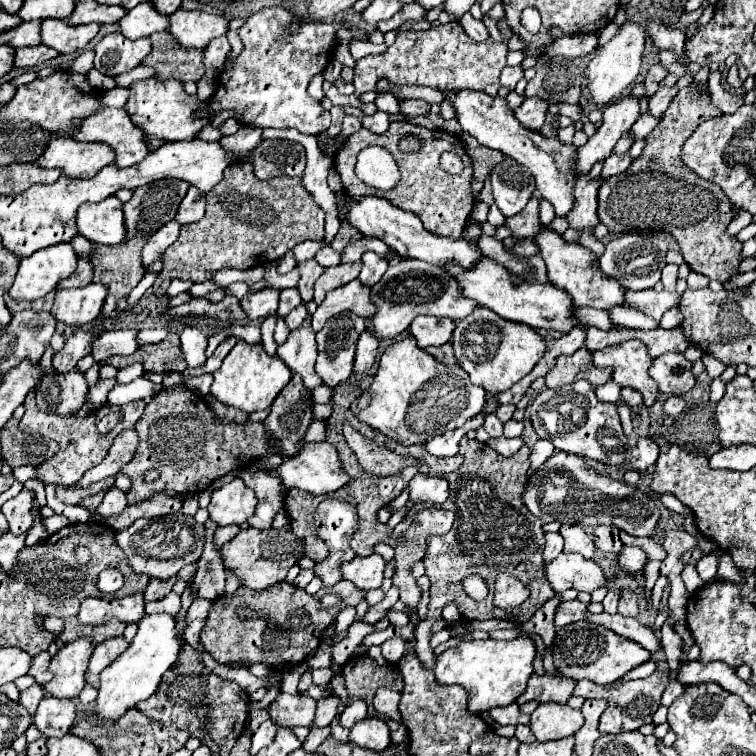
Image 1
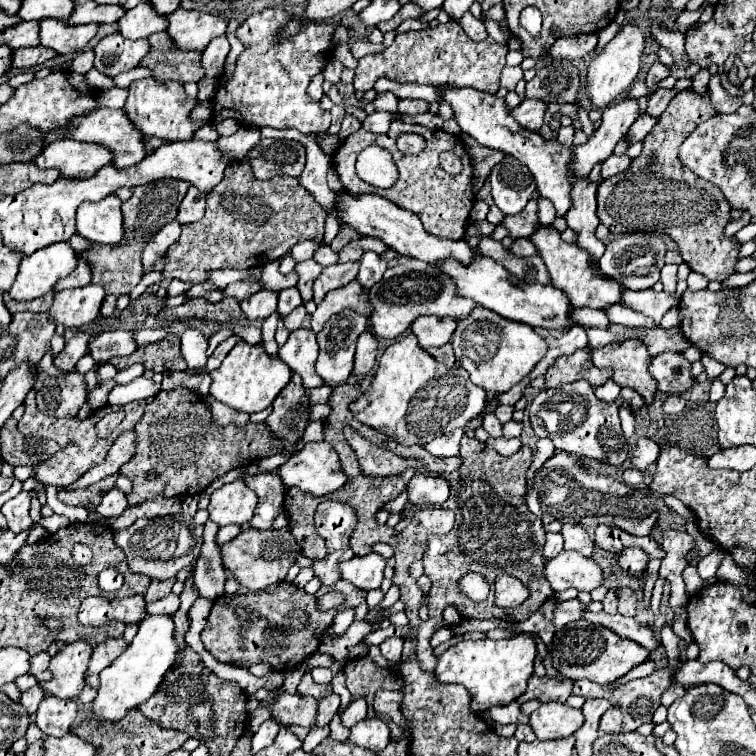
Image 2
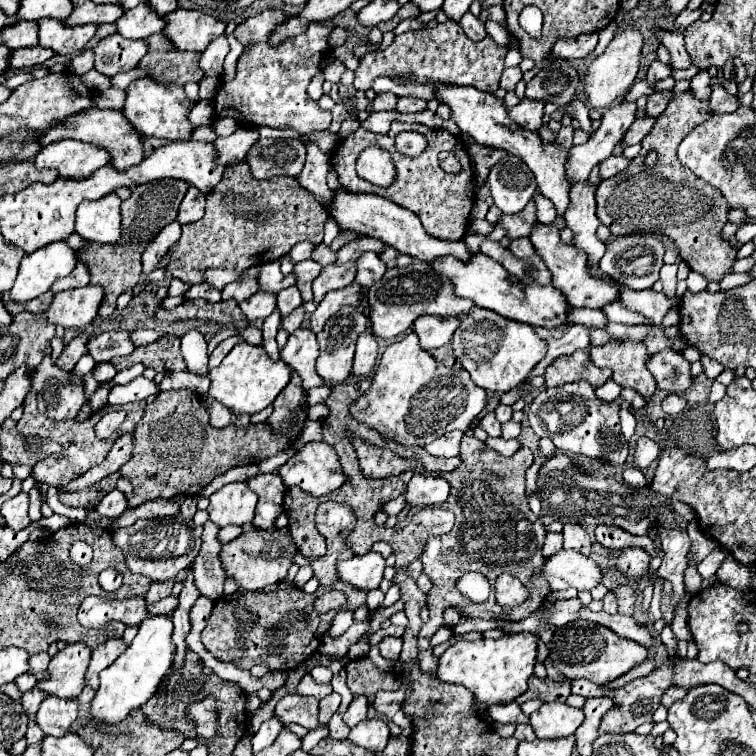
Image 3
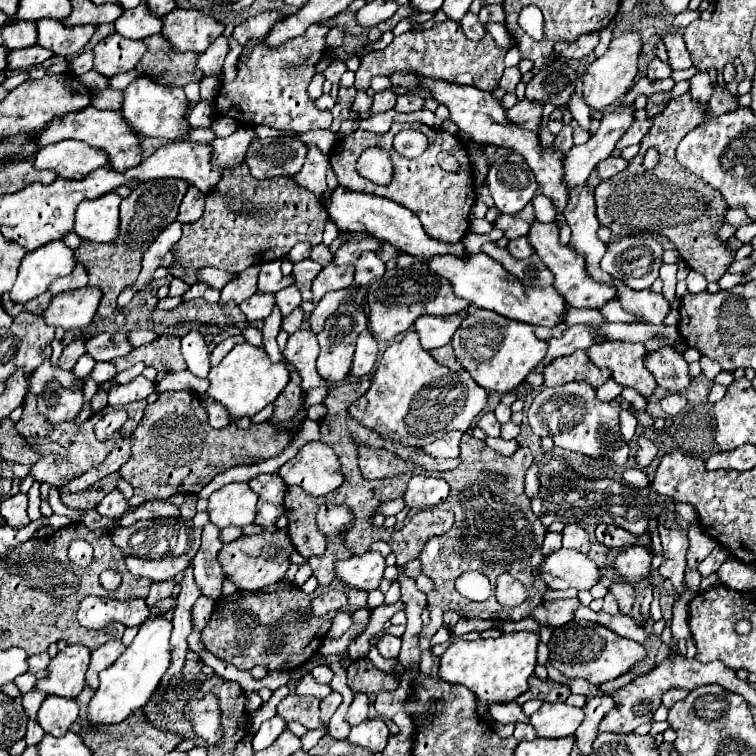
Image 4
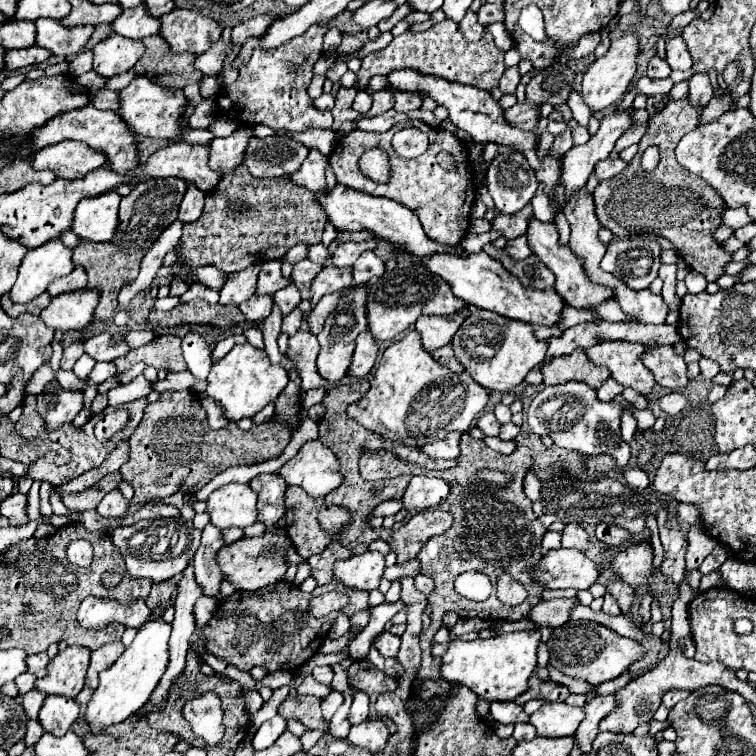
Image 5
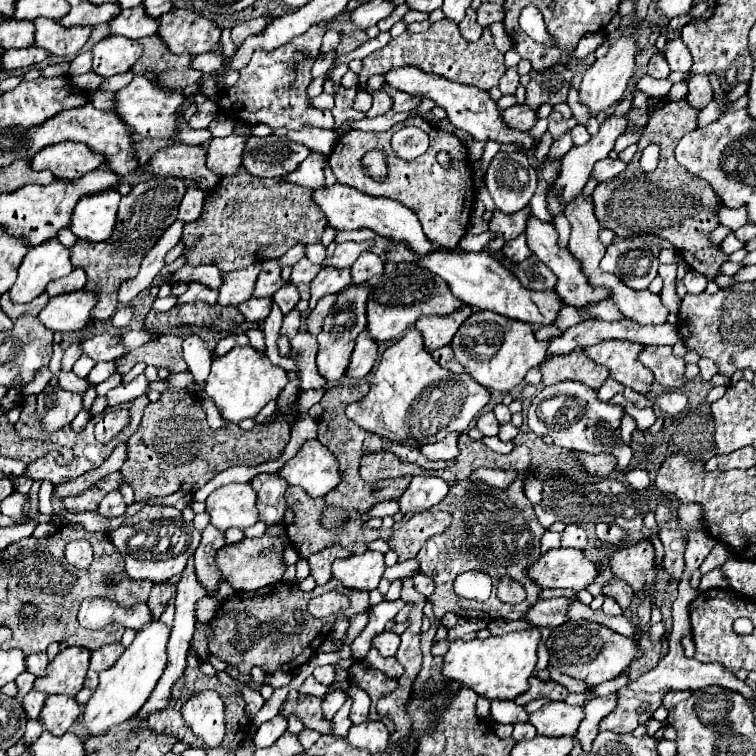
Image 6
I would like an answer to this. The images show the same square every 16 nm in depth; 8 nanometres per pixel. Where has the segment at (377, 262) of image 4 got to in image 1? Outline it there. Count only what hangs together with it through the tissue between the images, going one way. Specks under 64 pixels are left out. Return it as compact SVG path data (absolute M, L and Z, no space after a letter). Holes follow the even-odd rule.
M366 252L362 256L362 268L360 268L358 280L370 288L372 284L376 284L382 278L386 268L388 268L388 262L382 256L378 256L376 252Z

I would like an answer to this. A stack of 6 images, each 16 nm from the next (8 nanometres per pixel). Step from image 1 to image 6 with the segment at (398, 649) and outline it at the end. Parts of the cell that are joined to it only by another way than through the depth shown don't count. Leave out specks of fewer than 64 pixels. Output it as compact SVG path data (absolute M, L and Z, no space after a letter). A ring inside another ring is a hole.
M384 630L372 638L372 648L376 648L386 658L396 656L398 644L400 644L400 636L394 632L388 632L388 630Z

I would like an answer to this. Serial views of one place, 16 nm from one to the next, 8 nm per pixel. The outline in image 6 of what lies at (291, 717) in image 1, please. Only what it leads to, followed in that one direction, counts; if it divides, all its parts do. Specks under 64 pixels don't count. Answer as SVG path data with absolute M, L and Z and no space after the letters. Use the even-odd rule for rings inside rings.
M306 696L306 698L300 698L298 702L284 702L280 708L280 714L288 718L294 712L302 718L306 728L318 730L320 734L332 734L332 720L326 720L322 716L320 706L322 706L322 698Z

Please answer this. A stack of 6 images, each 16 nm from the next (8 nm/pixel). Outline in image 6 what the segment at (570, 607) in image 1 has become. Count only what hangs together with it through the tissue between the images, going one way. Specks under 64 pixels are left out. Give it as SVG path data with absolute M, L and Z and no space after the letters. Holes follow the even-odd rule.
M552 598L552 600L538 600L530 610L526 622L530 622L532 626L538 628L554 628L558 624L564 624L566 618L566 608L568 608L568 600L566 598Z

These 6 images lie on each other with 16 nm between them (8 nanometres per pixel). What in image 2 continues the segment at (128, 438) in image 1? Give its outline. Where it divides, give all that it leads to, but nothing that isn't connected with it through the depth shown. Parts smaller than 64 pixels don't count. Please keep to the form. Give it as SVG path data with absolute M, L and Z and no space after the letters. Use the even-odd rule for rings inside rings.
M124 432L114 440L114 446L110 448L108 456L104 458L104 462L100 466L94 466L92 470L88 470L84 476L80 476L80 480L76 480L76 484L70 484L72 488L88 488L90 484L116 474L120 470L122 464L126 464L132 454L134 454L134 444L136 444L136 434L134 432Z

